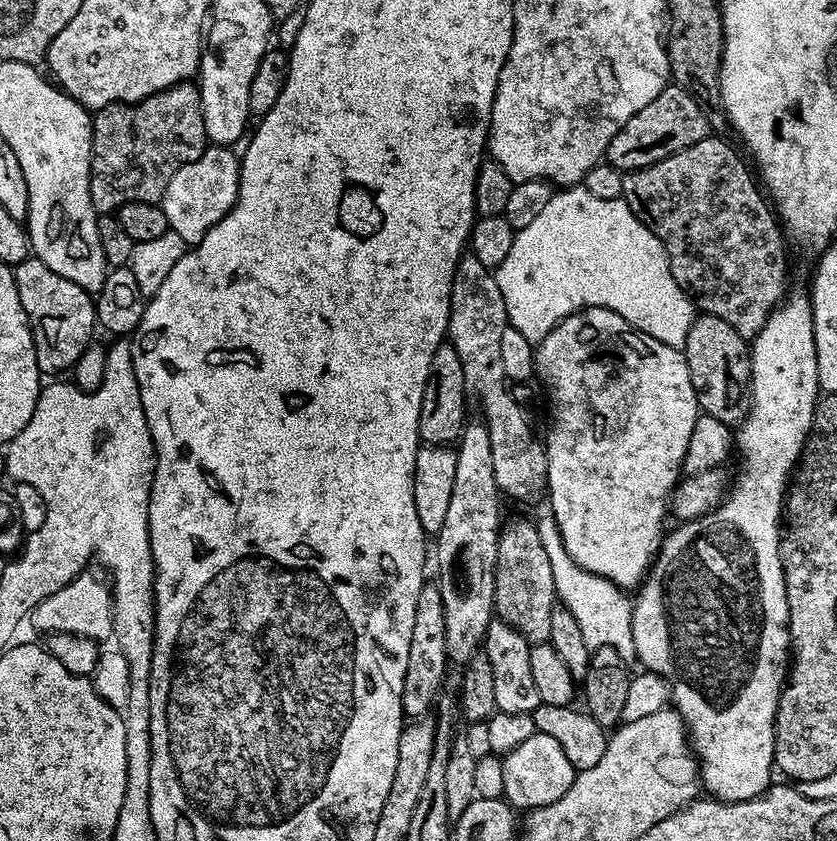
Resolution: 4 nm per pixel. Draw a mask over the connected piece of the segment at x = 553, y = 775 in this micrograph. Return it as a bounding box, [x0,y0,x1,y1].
[503,732,577,810]

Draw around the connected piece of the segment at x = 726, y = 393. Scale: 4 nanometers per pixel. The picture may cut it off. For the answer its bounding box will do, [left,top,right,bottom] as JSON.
[682,312,751,424]

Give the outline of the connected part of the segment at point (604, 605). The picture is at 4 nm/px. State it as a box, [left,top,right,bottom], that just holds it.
[534,507,636,662]

